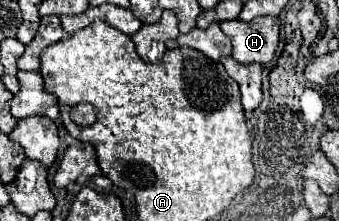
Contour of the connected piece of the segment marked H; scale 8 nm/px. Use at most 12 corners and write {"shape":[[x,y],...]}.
{"shape":[[279,18],[227,20],[221,30],[241,64],[267,64]]}

